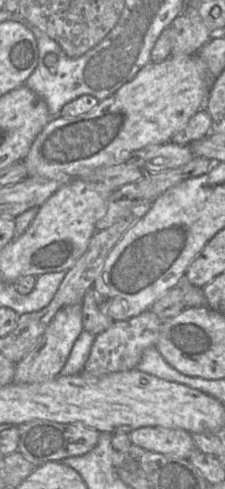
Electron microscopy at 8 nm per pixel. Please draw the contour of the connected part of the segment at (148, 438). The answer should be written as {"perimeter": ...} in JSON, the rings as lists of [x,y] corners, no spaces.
{"perimeter":[[[141,427],[129,433],[132,444],[143,449],[188,459],[197,449],[191,433],[182,429]]]}

